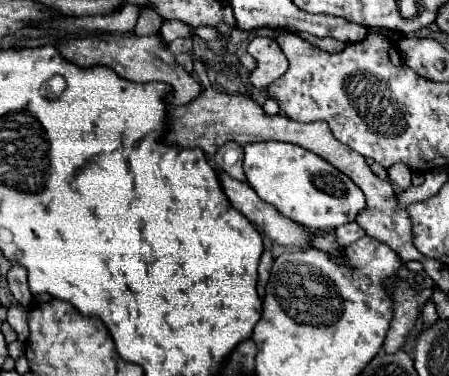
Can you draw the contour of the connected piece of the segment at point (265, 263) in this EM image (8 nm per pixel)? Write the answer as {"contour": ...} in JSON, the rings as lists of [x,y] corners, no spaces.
{"contour":[[[265,250],[260,258],[258,266],[258,283],[257,283],[257,292],[261,298],[264,300],[265,297],[265,288],[266,284],[270,277],[271,268],[274,262],[274,258],[270,251]]]}

